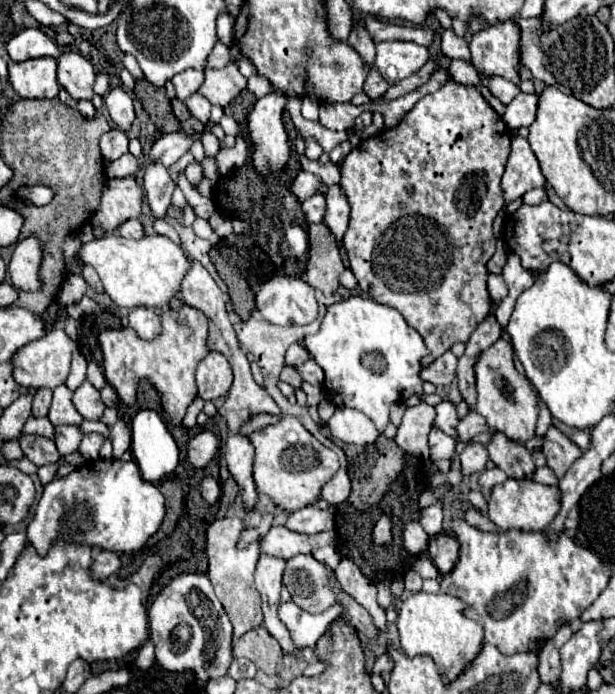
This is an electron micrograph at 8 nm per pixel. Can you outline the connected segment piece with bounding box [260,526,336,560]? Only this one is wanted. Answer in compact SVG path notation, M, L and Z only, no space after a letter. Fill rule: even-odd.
M272 526L268 530L268 534L260 540L260 548L268 556L290 560L296 554L310 554L316 548L322 548L322 546L328 546L334 542L336 542L336 538L330 532L308 536L308 534L294 534L294 532L286 530L284 526Z

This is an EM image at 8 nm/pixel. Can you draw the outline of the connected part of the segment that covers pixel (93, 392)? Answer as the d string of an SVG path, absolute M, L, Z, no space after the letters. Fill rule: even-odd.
M84 380L76 390L74 390L74 398L72 398L76 410L86 418L86 420L100 420L102 412L104 412L104 402L100 398L100 392L88 382Z

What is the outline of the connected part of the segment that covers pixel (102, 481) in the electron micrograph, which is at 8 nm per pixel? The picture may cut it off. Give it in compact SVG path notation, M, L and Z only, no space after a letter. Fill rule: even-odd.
M116 458L94 460L74 470L74 474L44 486L34 520L28 524L28 542L40 556L48 552L56 538L134 554L158 532L164 514L166 506L162 492L142 478L136 462ZM76 516L80 518L80 524L76 522Z

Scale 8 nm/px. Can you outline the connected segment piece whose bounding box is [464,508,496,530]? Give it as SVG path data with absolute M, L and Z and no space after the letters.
M474 508L466 510L464 518L466 518L466 522L470 522L472 526L478 526L478 528L482 528L482 530L496 530L494 522L490 522L484 514L480 514L480 512L478 512L478 510L474 510Z

